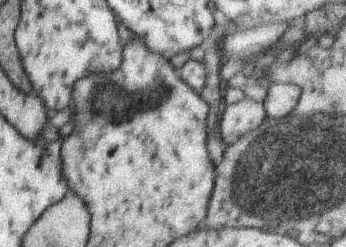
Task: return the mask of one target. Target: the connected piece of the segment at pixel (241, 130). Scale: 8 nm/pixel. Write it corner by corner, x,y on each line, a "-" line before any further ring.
244,98
238,103
226,105
220,118
220,136
232,144
238,138
252,135
267,117
263,103

